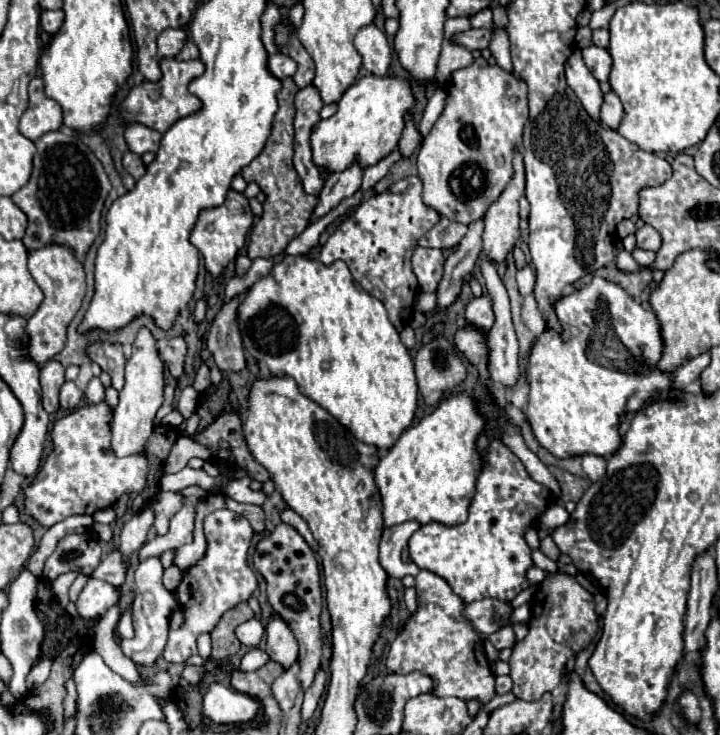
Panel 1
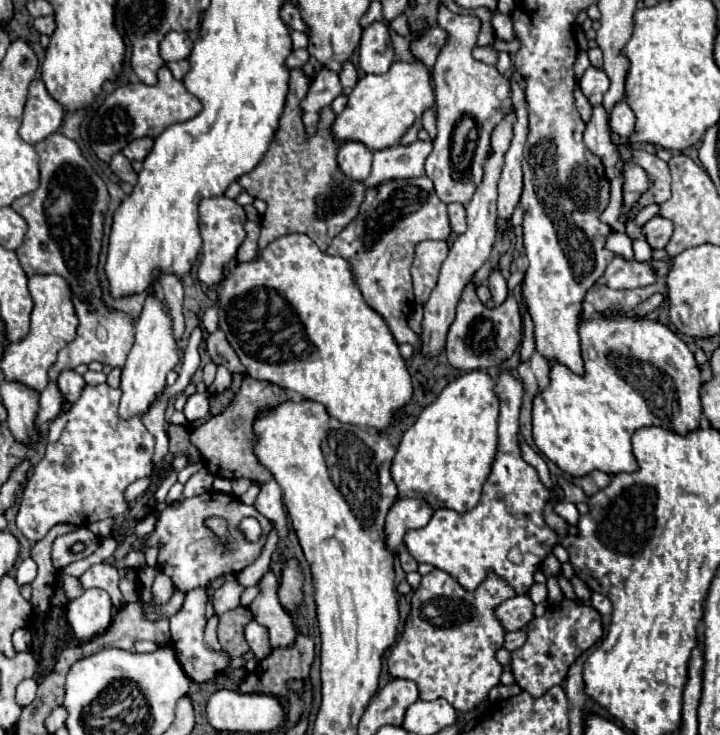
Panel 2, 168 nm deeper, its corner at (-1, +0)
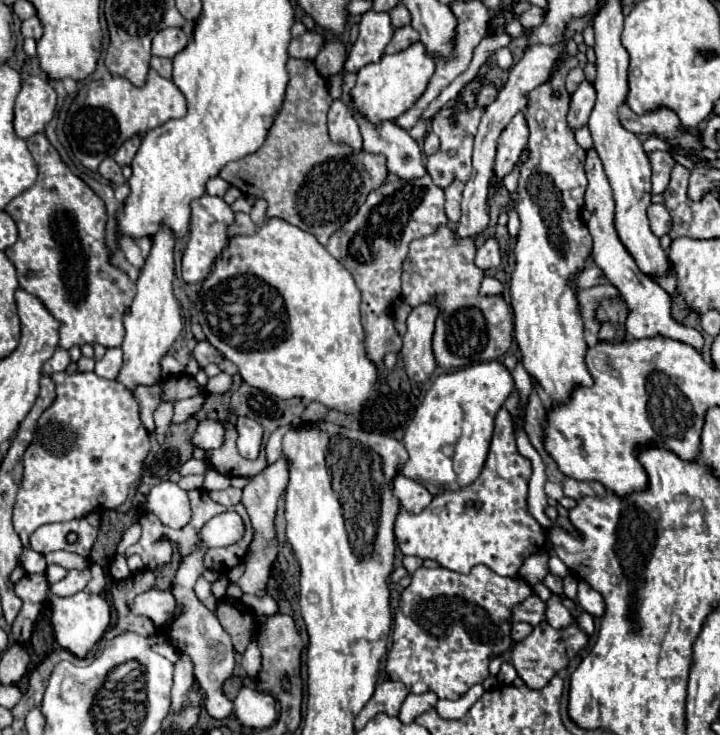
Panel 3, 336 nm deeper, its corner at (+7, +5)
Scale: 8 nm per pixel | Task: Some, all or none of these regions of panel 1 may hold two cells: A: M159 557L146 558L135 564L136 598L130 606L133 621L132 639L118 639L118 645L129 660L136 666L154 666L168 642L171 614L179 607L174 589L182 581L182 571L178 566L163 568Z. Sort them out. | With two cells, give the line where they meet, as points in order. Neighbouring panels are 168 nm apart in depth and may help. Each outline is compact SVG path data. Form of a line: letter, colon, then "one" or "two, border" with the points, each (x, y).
A: two, border (165, 569), (162, 572), (162, 583), (167, 589), (172, 591)

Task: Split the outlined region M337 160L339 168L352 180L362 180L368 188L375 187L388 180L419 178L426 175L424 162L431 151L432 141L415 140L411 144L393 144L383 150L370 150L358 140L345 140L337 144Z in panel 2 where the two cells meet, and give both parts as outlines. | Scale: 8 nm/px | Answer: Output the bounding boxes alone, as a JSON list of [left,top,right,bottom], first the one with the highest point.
[[364,140,433,187],[337,140,373,181]]

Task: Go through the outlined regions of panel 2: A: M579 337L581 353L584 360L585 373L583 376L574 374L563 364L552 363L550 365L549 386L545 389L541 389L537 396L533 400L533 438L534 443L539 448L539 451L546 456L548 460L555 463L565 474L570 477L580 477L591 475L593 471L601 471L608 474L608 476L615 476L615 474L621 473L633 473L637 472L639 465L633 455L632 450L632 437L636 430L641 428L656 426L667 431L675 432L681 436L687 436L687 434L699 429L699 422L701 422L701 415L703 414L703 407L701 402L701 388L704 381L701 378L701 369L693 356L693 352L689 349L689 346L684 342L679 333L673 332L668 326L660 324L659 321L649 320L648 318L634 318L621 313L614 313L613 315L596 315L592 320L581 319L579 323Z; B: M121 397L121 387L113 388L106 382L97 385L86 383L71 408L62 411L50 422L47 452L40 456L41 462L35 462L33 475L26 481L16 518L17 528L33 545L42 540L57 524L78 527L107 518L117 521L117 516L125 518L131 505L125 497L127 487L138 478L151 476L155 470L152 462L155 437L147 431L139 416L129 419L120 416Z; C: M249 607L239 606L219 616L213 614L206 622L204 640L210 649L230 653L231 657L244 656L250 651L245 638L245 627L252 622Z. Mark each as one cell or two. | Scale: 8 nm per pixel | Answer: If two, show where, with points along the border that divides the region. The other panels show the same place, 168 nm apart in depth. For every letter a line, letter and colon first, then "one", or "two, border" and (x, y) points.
A: one
B: one
C: two, border (220, 616), (217, 622), (216, 634), (221, 648)

